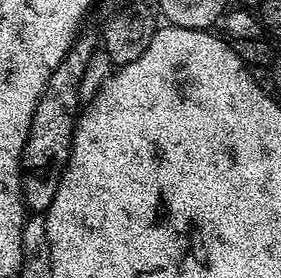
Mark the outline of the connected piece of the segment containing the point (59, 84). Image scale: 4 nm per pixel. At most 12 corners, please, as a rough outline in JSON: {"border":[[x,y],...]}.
{"border":[[76,36],[34,109],[24,206],[47,212],[72,152],[78,85],[98,49]]}

